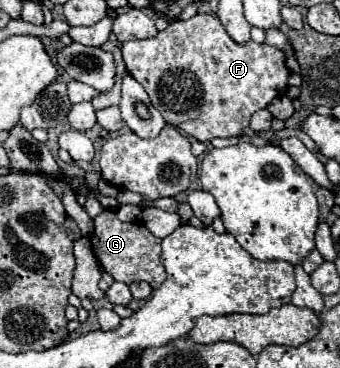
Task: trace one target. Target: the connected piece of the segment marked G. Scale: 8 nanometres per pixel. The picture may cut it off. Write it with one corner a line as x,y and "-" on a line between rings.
108,209
94,217
93,222
94,236
90,236
93,253
106,273
126,285
132,281
146,281
152,289
158,289
166,281
166,271
160,263
160,239
142,223
122,223
116,219
116,213

